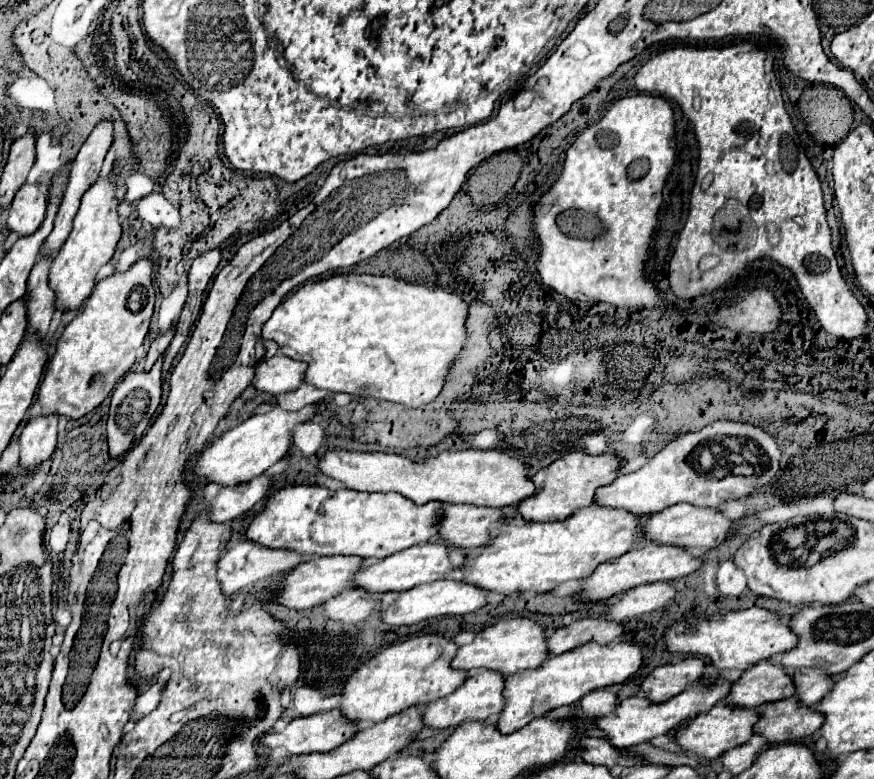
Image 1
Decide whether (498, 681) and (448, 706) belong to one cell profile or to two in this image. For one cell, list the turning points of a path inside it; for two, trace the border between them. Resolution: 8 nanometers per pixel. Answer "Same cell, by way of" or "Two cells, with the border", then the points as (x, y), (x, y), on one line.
Same cell, by way of (467, 696)

